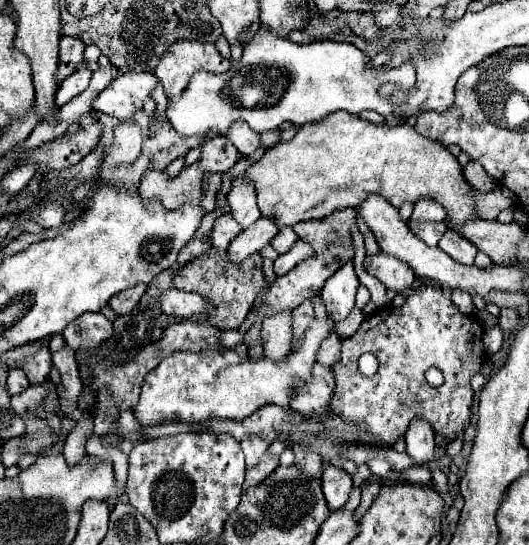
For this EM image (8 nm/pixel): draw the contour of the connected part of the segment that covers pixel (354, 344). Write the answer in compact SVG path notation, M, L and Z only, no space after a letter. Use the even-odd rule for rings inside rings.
M432 285L418 287L406 297L402 307L384 307L366 317L366 321L374 323L362 323L352 337L342 339L340 361L332 365L336 387L328 417L302 417L302 413L296 413L294 409L266 405L244 421L204 421L196 425L178 421L152 425L152 429L140 429L140 433L154 439L198 431L202 425L210 433L228 433L236 441L242 441L246 435L260 435L268 443L274 439L286 439L288 445L300 443L334 465L340 465L342 461L342 445L392 447L400 437L404 437L410 421L416 417L426 419L440 437L452 439L462 435L472 417L470 407L474 391L470 387L470 377L476 375L484 363L484 327L480 321L460 313L450 297L446 297L440 287ZM366 351L374 353L380 361L380 367L372 377L360 375L356 367L358 355ZM428 367L438 367L442 371L442 387L430 387L426 383L424 373Z

